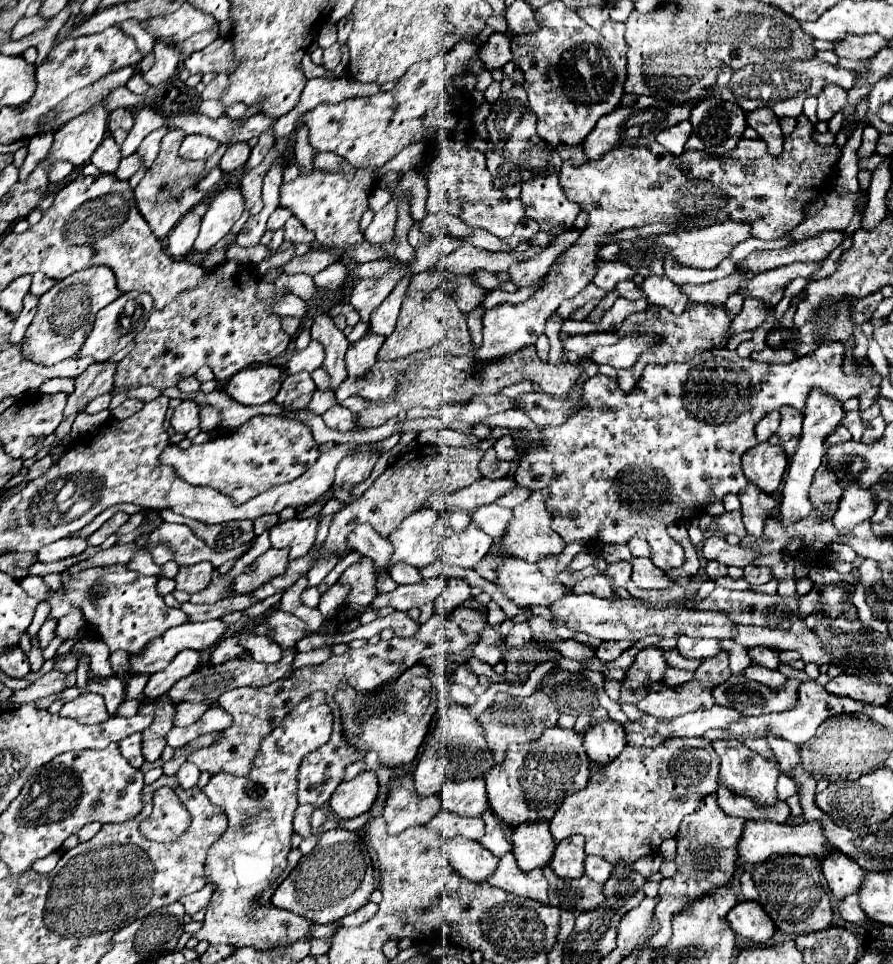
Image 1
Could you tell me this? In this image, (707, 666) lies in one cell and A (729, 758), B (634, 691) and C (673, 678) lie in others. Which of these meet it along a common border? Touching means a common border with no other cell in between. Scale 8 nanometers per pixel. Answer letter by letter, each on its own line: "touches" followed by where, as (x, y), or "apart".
A: apart
B: touches (646, 690)
C: touches (682, 684)

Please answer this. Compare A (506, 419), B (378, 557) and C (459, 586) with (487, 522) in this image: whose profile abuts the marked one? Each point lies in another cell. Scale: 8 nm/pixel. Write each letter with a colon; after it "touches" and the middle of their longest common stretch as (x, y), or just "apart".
A: apart
B: apart
C: apart

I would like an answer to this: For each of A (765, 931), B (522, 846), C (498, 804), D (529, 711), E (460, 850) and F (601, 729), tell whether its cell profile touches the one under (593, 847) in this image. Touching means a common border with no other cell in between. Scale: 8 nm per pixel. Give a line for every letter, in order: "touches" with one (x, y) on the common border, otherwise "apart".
A: apart
B: touches (551, 833)
C: touches (570, 794)
D: apart
E: apart
F: touches (615, 757)

